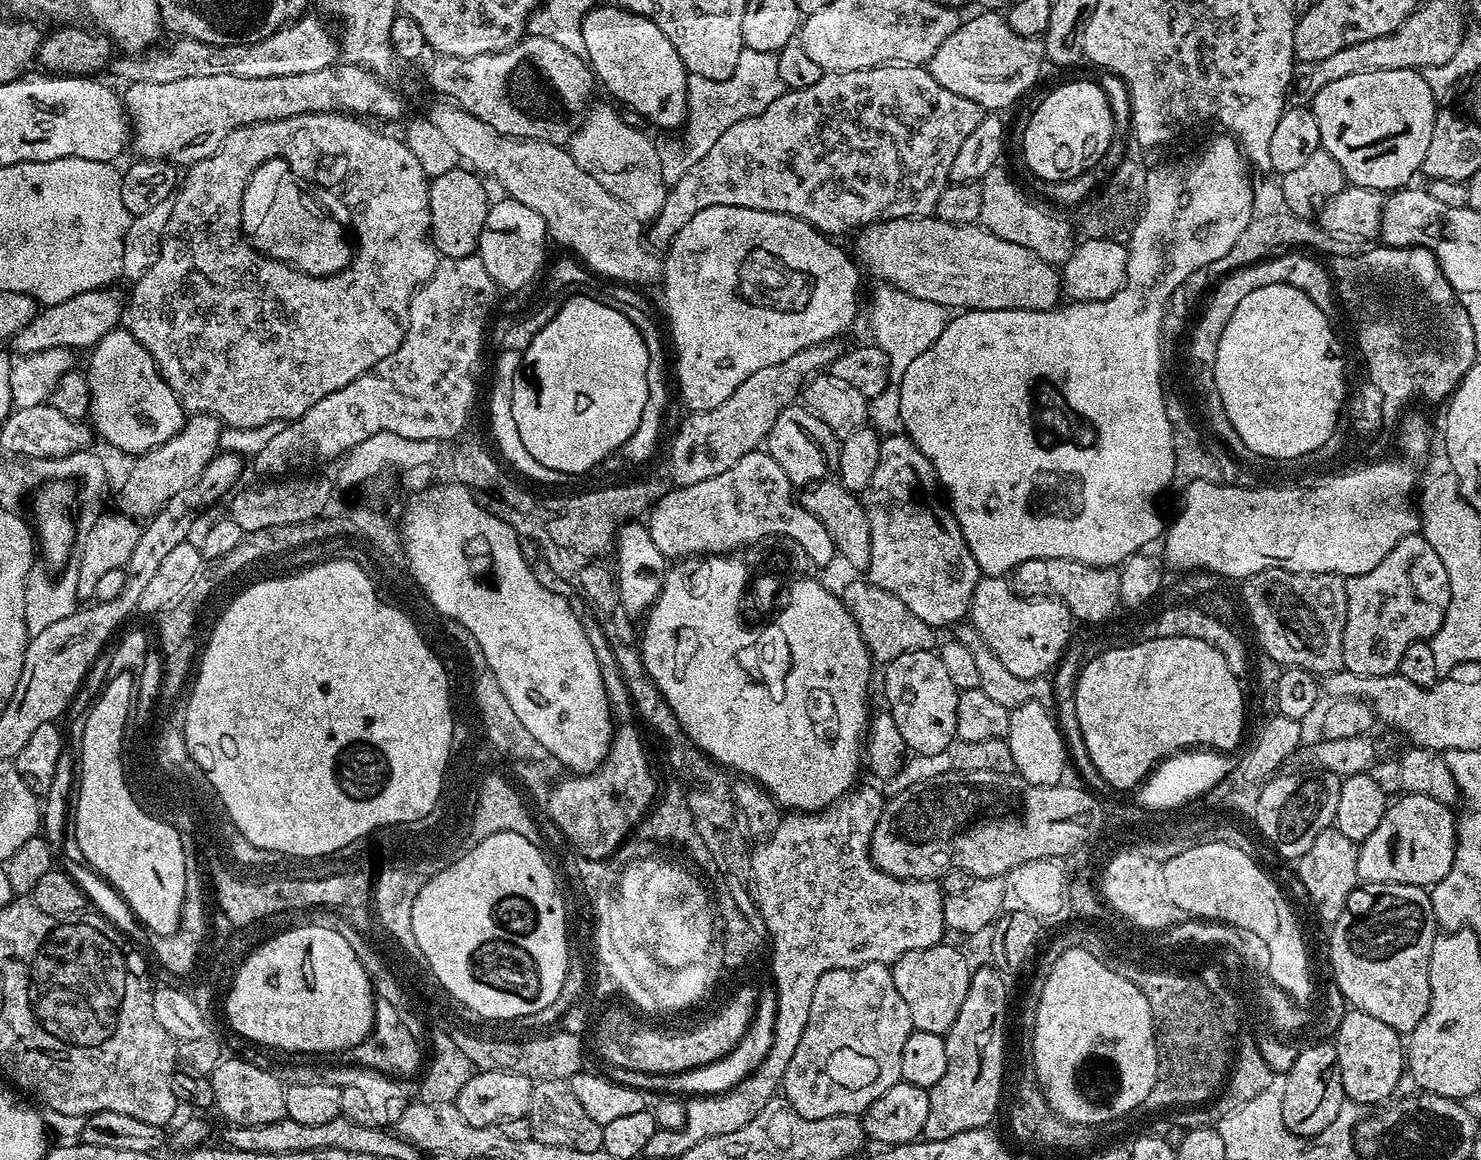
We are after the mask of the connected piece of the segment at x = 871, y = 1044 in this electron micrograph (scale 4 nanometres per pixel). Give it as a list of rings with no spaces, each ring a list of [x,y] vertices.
[[[867,964],[861,968],[843,968],[842,970],[830,970],[818,978],[816,988],[813,990],[812,1001],[809,1004],[808,1023],[804,1027],[804,1032],[796,1044],[791,1049],[788,1065],[782,1073],[782,1096],[785,1096],[787,1107],[793,1112],[797,1112],[802,1118],[817,1120],[818,1118],[830,1118],[831,1116],[854,1116],[859,1117],[867,1108],[871,1106],[886,1090],[890,1090],[900,1080],[900,1055],[902,1046],[906,1046],[906,1038],[914,1031],[910,1022],[909,1011],[902,998],[898,998],[898,992],[894,990],[892,982],[892,971],[887,964]]]

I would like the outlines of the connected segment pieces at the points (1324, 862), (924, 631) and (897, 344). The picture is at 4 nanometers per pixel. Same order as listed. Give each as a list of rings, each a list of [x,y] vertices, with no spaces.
[[[1335,826],[1322,830],[1318,838],[1295,861],[1296,876],[1304,887],[1310,903],[1316,907],[1316,912],[1325,922],[1338,919],[1346,906],[1346,898],[1358,886],[1358,854],[1360,853],[1357,841],[1350,840],[1341,834]]]
[[[867,579],[852,580],[842,591],[842,599],[846,610],[854,618],[858,630],[868,647],[868,654],[876,662],[887,662],[898,658],[898,654],[910,654],[914,650],[933,651],[937,647],[937,629],[930,627],[918,614],[913,614],[902,602],[902,598],[894,598],[886,590]]]
[[[880,282],[875,286],[877,288],[872,292],[872,305],[868,308],[868,320],[872,323],[871,339],[888,359],[888,385],[886,390],[882,390],[882,394],[868,400],[868,424],[875,428],[881,437],[899,436],[904,432],[900,401],[902,378],[910,362],[914,362],[918,354],[926,354],[926,350],[934,346],[934,342],[949,322],[950,312],[938,302],[926,302],[922,298],[914,298],[892,284]]]

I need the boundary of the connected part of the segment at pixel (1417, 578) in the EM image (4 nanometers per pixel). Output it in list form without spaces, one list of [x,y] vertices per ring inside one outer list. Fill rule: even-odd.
[[[1422,534],[1403,536],[1374,566],[1374,570],[1366,570],[1366,574],[1358,574],[1345,579],[1346,586],[1346,626],[1342,634],[1342,650],[1344,651],[1344,667],[1354,674],[1367,676],[1385,676],[1396,672],[1402,662],[1402,654],[1406,654],[1406,646],[1419,640],[1431,641],[1432,636],[1442,626],[1446,618],[1446,606],[1450,602],[1450,582],[1446,578],[1446,566],[1442,566],[1442,558],[1434,551],[1434,546],[1426,542]]]

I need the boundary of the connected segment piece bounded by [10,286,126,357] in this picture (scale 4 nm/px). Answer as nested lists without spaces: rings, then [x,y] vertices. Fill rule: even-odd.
[[[112,286],[96,288],[93,292],[83,292],[61,304],[47,305],[19,334],[11,337],[10,344],[20,351],[21,357],[33,356],[42,350],[55,348],[91,349],[106,334],[121,327],[126,304],[123,299],[120,301],[116,290]]]

